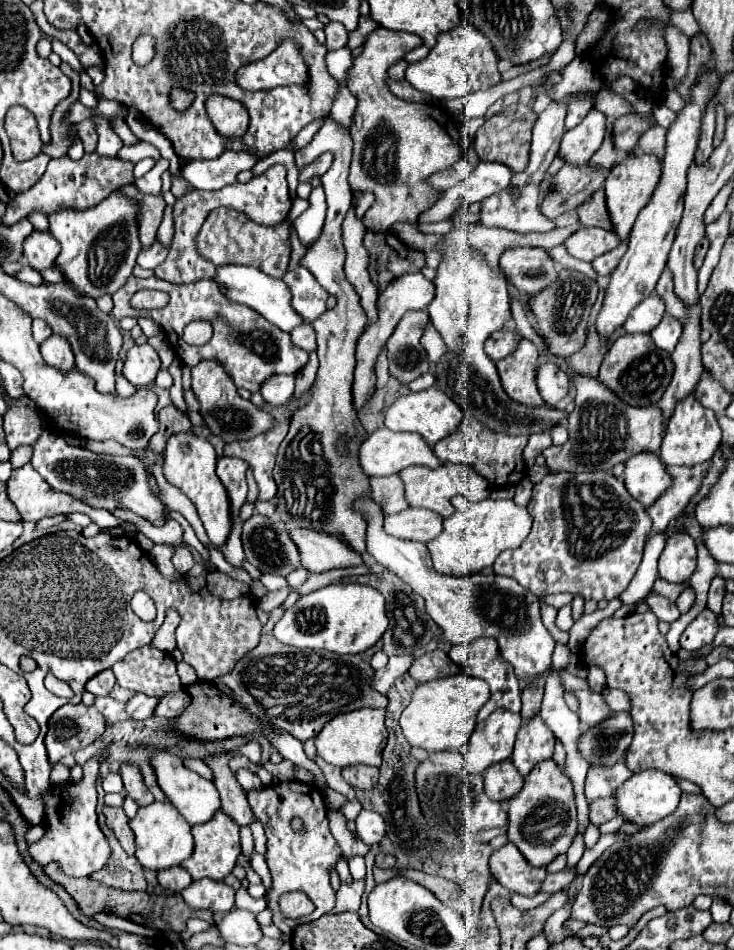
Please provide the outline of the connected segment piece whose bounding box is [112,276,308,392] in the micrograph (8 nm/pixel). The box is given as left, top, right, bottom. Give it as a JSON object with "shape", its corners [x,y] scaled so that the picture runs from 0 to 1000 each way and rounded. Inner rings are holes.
{"shape":[[[177,291],[174,297],[158,309],[153,309],[153,316],[155,316],[155,324],[153,324],[155,335],[161,335],[161,337],[169,335],[169,333],[180,333],[180,335],[204,333],[204,335],[210,335],[221,343],[221,347],[223,347],[229,360],[234,362],[237,371],[243,373],[243,377],[253,385],[267,385],[272,381],[272,377],[300,379],[305,383],[308,392],[316,396],[319,404],[324,408],[335,408],[341,413],[354,413],[357,402],[362,402],[368,396],[403,394],[420,381],[420,373],[411,366],[403,366],[398,362],[395,352],[371,343],[360,333],[349,331],[343,324],[311,316],[300,307],[300,303],[294,301],[292,295],[272,295],[272,297],[259,297],[259,299],[251,299],[251,301],[237,301],[237,299],[223,297],[221,293],[213,293],[213,291],[204,291],[204,293]],[[196,303],[229,307],[232,309],[229,320],[218,326],[185,326],[185,324],[180,324],[177,314],[188,305],[196,305]],[[272,335],[289,339],[289,345],[292,345],[289,358],[278,364],[251,362],[251,358],[248,358],[251,343],[256,339],[272,337]]]}

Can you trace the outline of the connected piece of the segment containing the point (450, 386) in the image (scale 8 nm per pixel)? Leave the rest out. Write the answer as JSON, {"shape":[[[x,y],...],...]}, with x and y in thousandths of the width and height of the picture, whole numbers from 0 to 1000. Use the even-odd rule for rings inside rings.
{"shape":[[[619,229],[619,236],[621,236],[621,242],[608,246],[608,253],[597,263],[599,267],[605,267],[605,274],[599,276],[597,291],[591,293],[594,312],[583,322],[589,341],[602,352],[610,364],[608,375],[594,383],[594,406],[602,413],[608,413],[635,436],[659,444],[659,448],[670,451],[670,455],[678,455],[678,457],[684,455],[698,459],[706,459],[706,457],[725,459],[736,455],[749,455],[752,448],[771,446],[774,434],[768,432],[752,429],[747,425],[714,427],[692,419],[689,411],[684,408],[673,381],[659,371],[659,358],[670,349],[681,347],[687,339],[695,337],[695,312],[689,307],[689,295],[670,286],[678,282],[681,267],[703,259],[736,259],[736,261],[752,263],[755,259],[763,259],[777,248],[777,242],[757,240],[736,246],[703,246],[687,240],[638,238],[624,229]],[[640,259],[662,267],[659,278],[638,269]]]}

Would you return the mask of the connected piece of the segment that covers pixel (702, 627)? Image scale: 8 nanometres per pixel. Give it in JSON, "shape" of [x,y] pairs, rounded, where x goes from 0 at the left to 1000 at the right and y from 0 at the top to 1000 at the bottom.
{"shape":[[[965,640],[956,642],[951,646],[951,651],[932,663],[932,667],[926,669],[926,680],[937,686],[946,686],[946,684],[954,684],[965,678],[970,678],[970,672],[975,669],[978,665],[978,653],[975,653],[975,646],[967,644]]]}

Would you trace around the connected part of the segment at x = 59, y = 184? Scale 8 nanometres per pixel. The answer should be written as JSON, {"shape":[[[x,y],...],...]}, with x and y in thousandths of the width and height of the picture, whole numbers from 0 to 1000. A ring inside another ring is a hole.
{"shape":[[[131,160],[114,162],[114,166],[106,171],[95,168],[93,164],[68,168],[60,187],[54,187],[54,192],[49,192],[44,200],[22,204],[22,211],[11,213],[3,234],[14,238],[22,236],[27,229],[38,229],[44,223],[57,223],[65,227],[71,225],[71,221],[87,221],[87,217],[93,217],[93,221],[117,221],[120,217],[131,217],[131,213],[139,213],[153,200],[180,194],[183,192],[180,179],[183,179],[180,171],[169,171],[163,166],[144,166]]]}

